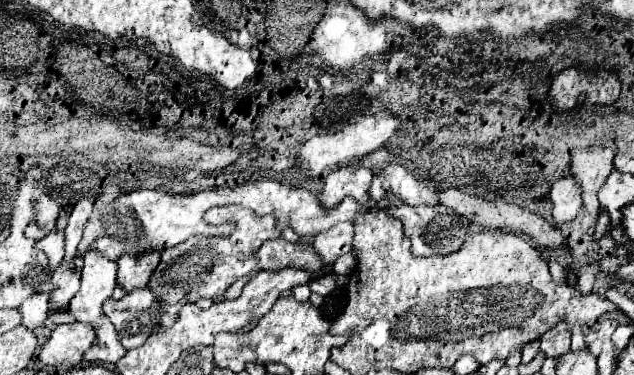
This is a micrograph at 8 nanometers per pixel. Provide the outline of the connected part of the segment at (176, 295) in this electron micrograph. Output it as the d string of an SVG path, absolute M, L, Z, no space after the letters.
M212 207L204 219L208 223L224 223L224 221L236 221L236 231L228 239L218 237L190 237L188 241L166 249L162 253L160 265L156 267L156 273L150 279L150 289L158 291L162 295L162 301L176 303L184 295L190 297L192 303L196 303L200 297L222 297L228 287L236 283L236 279L252 273L256 269L256 259L252 253L266 241L280 237L280 231L274 227L274 217L256 217L246 207Z

